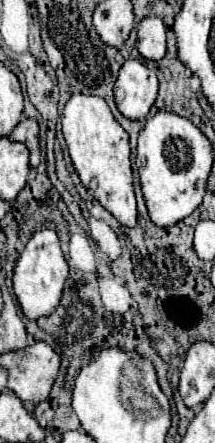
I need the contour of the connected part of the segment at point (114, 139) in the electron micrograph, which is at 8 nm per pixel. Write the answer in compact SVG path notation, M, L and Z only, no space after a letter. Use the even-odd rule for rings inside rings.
M72 95L62 111L62 133L72 165L86 191L110 211L120 225L136 225L136 197L132 187L132 161L128 133L118 125L110 107L96 95Z

